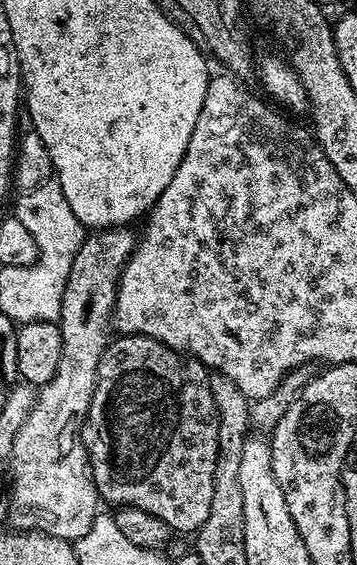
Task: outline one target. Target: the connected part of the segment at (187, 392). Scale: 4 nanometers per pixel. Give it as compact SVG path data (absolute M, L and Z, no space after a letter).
M126 334L117 336L106 345L103 356L99 360L97 369L97 383L91 396L89 411L85 417L85 450L89 453L89 470L93 473L93 483L97 485L98 495L110 502L110 507L120 508L130 506L139 508L143 512L151 512L151 516L159 516L163 524L167 524L170 531L190 530L196 532L201 529L203 520L207 520L207 512L211 512L211 492L213 491L213 477L215 476L215 460L219 448L219 420L215 412L215 400L211 400L209 387L210 371L198 358L190 358L179 350L172 350L162 342L153 338L145 338L142 334Z

